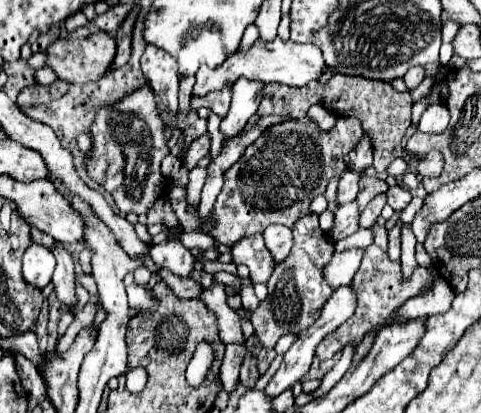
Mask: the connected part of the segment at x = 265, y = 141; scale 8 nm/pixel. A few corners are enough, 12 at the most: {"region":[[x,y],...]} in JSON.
{"region":[[356,118],[266,128],[224,172],[218,244],[292,228],[346,170]]}

